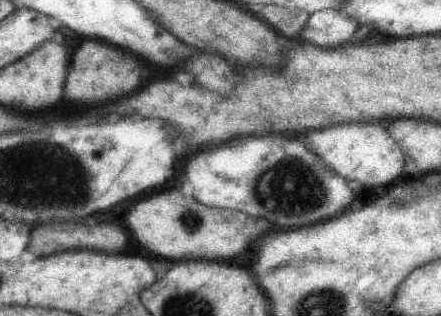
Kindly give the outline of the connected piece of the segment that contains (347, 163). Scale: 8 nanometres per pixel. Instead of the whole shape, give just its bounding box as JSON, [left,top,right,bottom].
[305,122,405,189]

